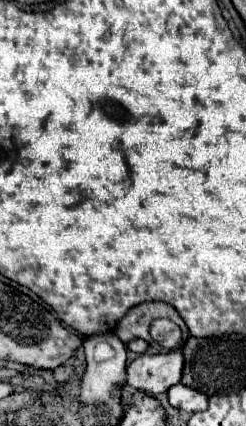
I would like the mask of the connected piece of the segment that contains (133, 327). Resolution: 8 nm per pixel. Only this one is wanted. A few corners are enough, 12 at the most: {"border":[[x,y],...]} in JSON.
{"border":[[141,303],[119,319],[113,333],[123,343],[149,337],[149,327],[159,317],[171,319],[189,337],[183,319],[169,303]]}

